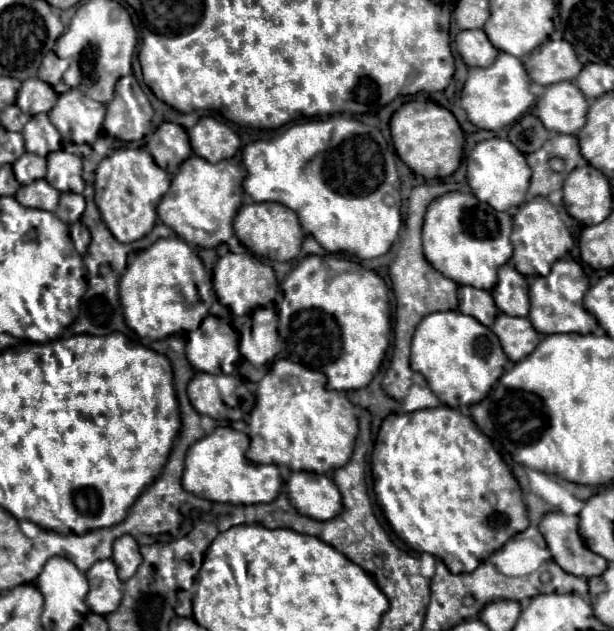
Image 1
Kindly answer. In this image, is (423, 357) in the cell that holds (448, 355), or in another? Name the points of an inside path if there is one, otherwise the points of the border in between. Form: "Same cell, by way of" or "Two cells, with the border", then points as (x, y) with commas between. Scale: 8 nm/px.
Same cell, by way of (435, 352)

